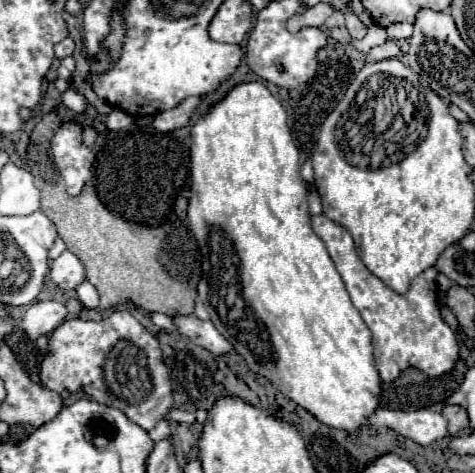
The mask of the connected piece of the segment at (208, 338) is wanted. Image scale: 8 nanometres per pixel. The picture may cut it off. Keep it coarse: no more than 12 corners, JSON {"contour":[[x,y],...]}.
{"contour":[[195,315],[173,317],[181,335],[211,351],[225,355],[233,345],[211,321]]}

